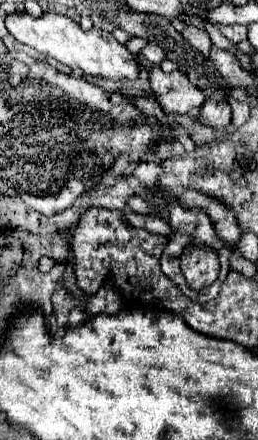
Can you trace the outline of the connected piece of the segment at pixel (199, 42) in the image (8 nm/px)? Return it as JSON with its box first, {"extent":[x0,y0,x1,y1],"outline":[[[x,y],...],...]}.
{"extent":[182,27,212,55],"outline":[[[186,27],[182,31],[182,35],[202,53],[202,55],[208,55],[210,49],[212,49],[212,41],[210,41],[210,35],[198,27]]]}

